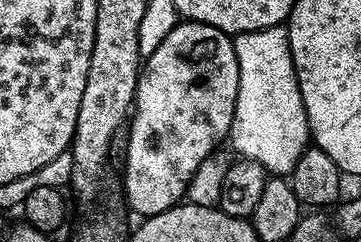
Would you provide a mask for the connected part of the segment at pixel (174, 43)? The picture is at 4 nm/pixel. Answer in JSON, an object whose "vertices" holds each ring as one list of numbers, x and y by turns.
{"vertices":[[187,19,181,20,174,27,174,31,170,31,170,35,166,35,166,39,162,39,162,43,158,43,158,47,154,47,154,51,147,54,142,61,140,78,136,84,136,100,130,114,130,124,126,129,126,137,128,133,128,158,124,161,125,169,124,177,122,176,122,193,126,198,126,205,129,210,133,209,134,212,140,213,139,216,141,218,145,218,153,217,162,211,172,208,173,205,181,204,182,198,188,192,192,173,196,172,198,165,218,148,221,142,223,142,220,140,223,137,225,140,231,134,237,99,238,59,236,58,236,47,233,38,229,34,218,31,218,27,210,27,206,23,198,23,197,21]]}

